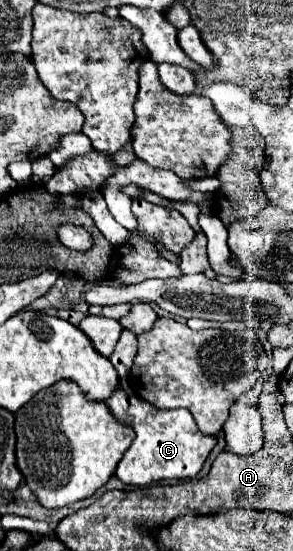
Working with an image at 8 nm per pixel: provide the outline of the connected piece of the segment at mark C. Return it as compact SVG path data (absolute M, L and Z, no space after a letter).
M121 385L106 403L115 418L123 424L131 425L137 435L115 471L115 475L123 483L143 487L165 479L193 479L201 471L209 451L217 443L215 437L201 435L189 411L183 411L181 407L167 411L155 409L145 399L139 399L139 395L127 395Z

